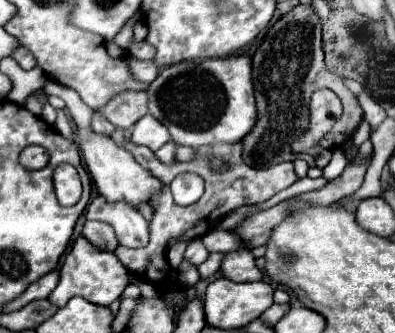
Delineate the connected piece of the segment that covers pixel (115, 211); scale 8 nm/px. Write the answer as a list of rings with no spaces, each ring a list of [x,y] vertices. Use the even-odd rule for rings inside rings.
[[[96,196],[86,208],[86,220],[100,220],[112,224],[116,238],[126,248],[144,248],[150,238],[148,222],[140,210],[126,202],[108,204],[102,196]]]

